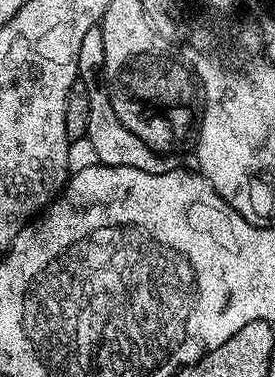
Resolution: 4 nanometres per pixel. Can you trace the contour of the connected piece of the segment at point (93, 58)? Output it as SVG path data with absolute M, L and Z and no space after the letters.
M91 27L89 33L81 40L81 53L77 53L77 65L79 66L79 79L89 89L89 129L87 139L93 141L93 149L97 149L97 157L100 163L110 167L124 167L125 169L142 169L144 173L165 173L172 170L173 163L170 158L164 157L160 152L145 145L137 133L129 133L125 125L113 113L111 99L107 95L104 83L103 62L105 61L105 41L101 41L101 29Z

